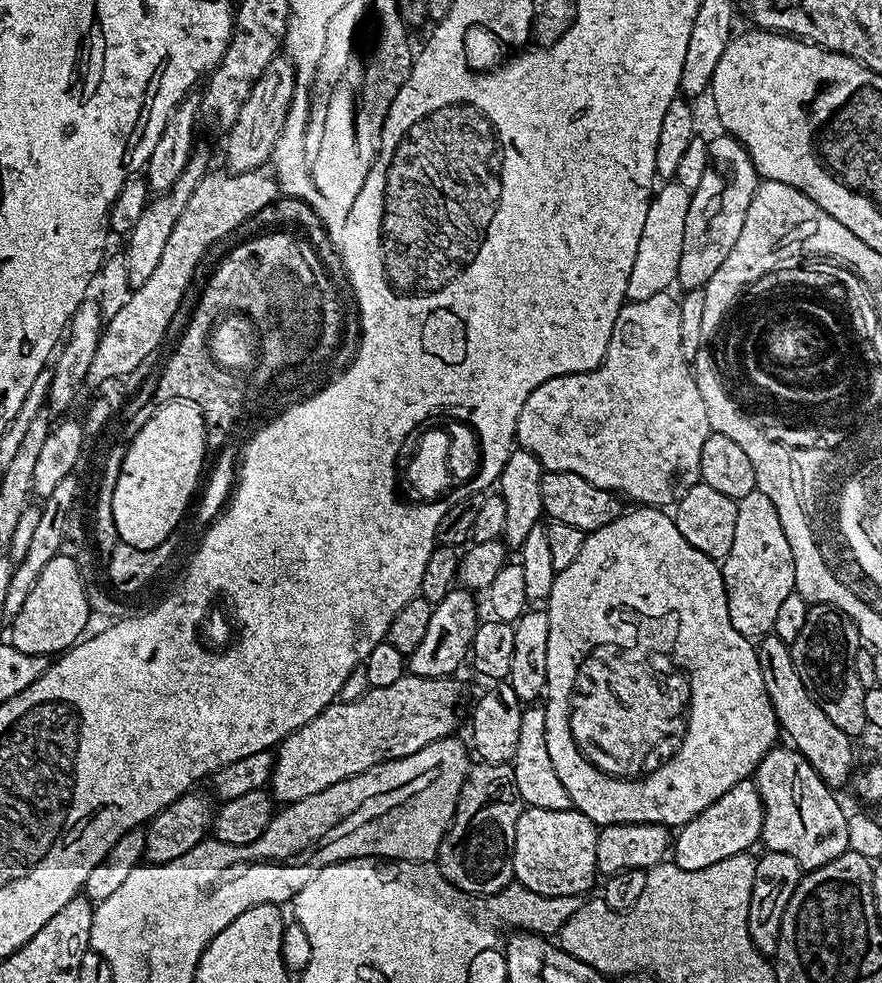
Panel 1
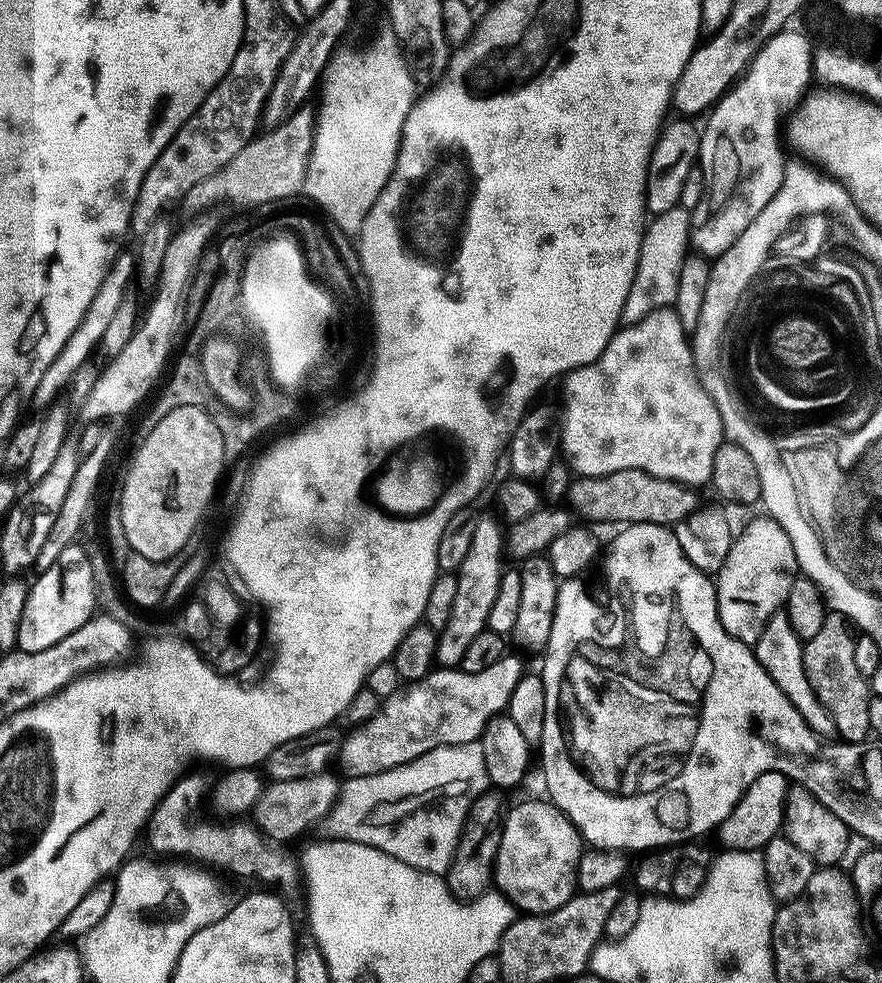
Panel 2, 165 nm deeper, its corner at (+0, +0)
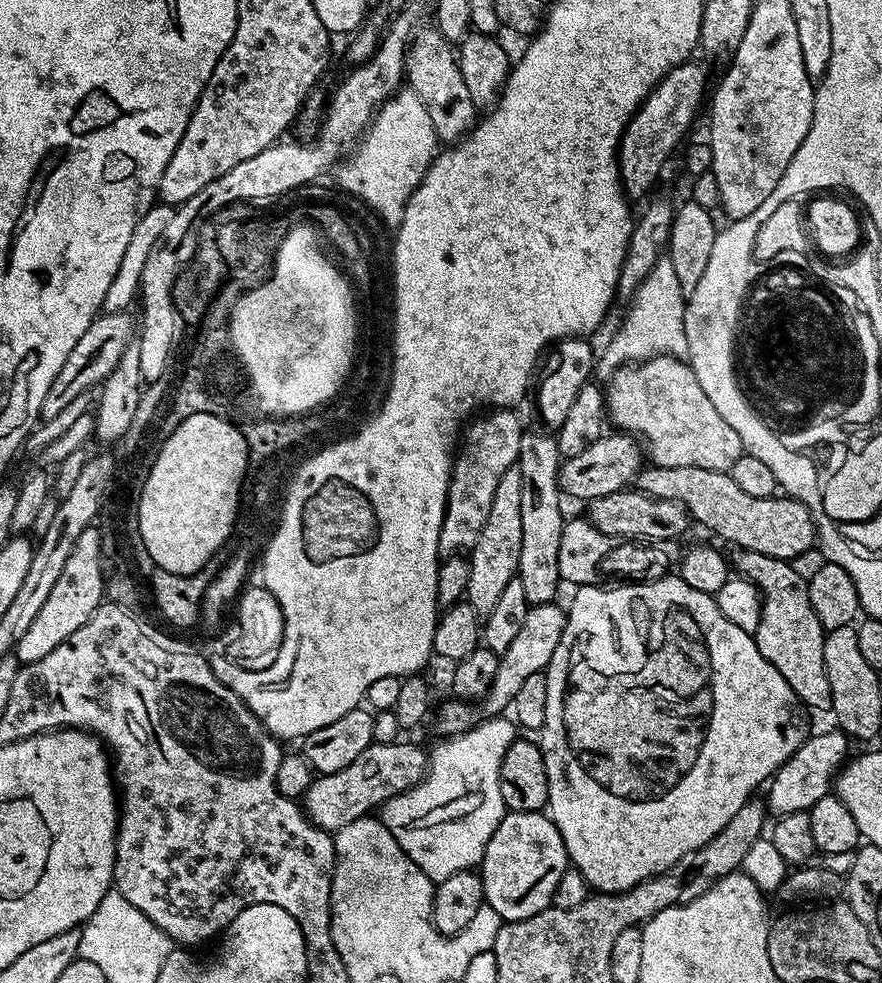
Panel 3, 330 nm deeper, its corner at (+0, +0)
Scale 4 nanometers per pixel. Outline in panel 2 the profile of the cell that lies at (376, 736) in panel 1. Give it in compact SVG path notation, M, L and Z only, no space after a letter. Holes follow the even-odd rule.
M511 654L500 656L498 662L486 666L486 670L477 672L461 672L459 667L433 670L426 678L409 683L396 695L387 697L367 724L353 727L352 733L347 733L344 746L340 749L339 763L344 763L349 777L369 776L385 772L394 766L408 764L414 758L435 748L465 744L471 740L479 741L488 723L507 709L510 694L514 694L514 686L518 686L520 677L525 675L525 672L523 662Z

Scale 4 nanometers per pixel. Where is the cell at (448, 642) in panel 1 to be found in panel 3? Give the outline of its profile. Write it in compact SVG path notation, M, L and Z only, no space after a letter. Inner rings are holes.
M514 466L502 474L494 490L494 502L490 502L486 526L482 526L478 542L470 549L470 586L466 603L474 606L481 618L494 610L506 582L517 576L518 554L522 554L522 474L519 467Z

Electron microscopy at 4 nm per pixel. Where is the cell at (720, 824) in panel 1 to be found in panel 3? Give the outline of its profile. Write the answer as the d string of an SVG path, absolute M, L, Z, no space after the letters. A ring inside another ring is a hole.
M839 730L831 731L820 732L817 736L809 735L795 754L767 781L766 808L771 815L773 812L773 817L779 818L791 812L807 812L814 806L814 802L818 802L818 798L829 795L830 777L834 769L850 756L849 737Z

